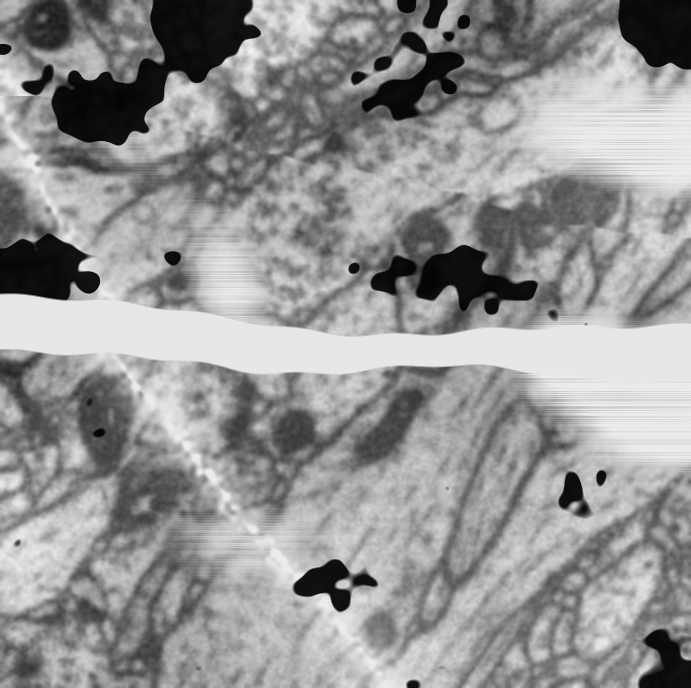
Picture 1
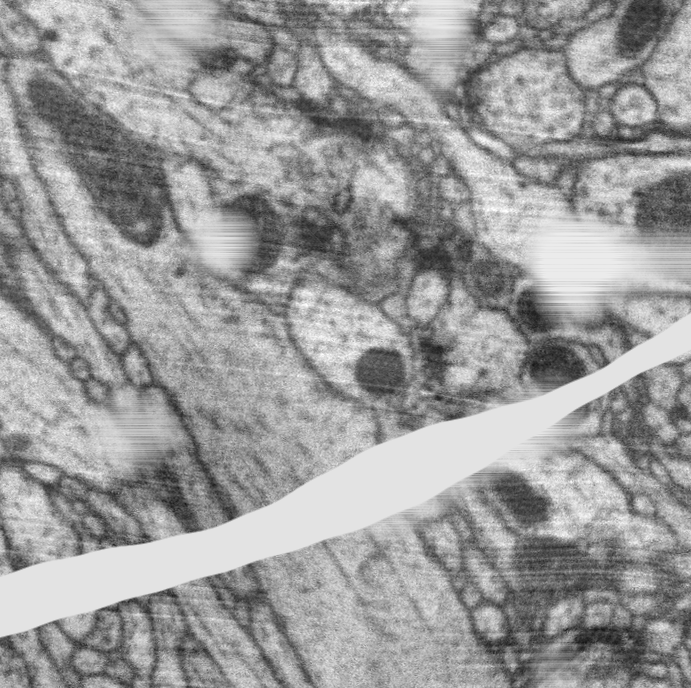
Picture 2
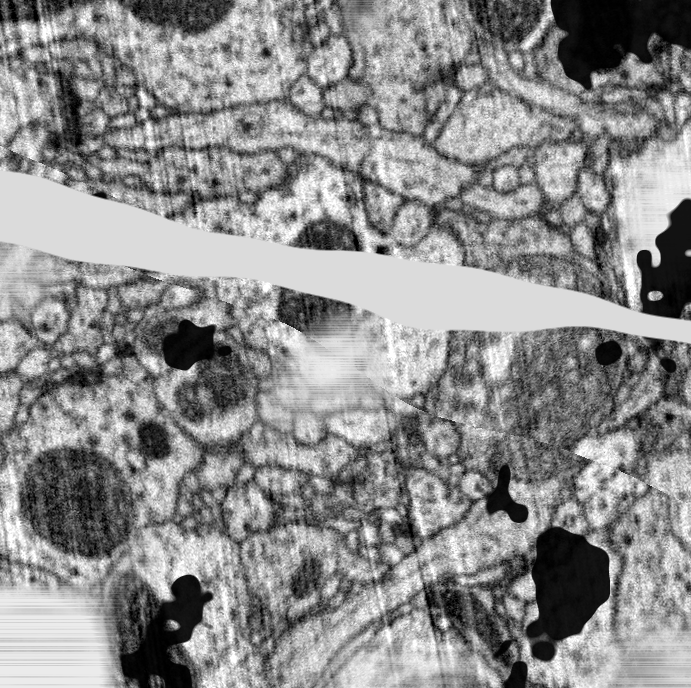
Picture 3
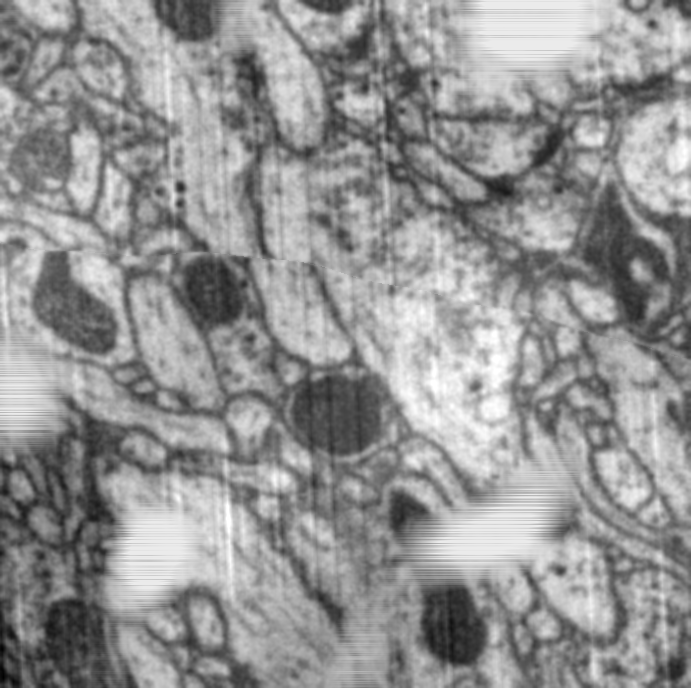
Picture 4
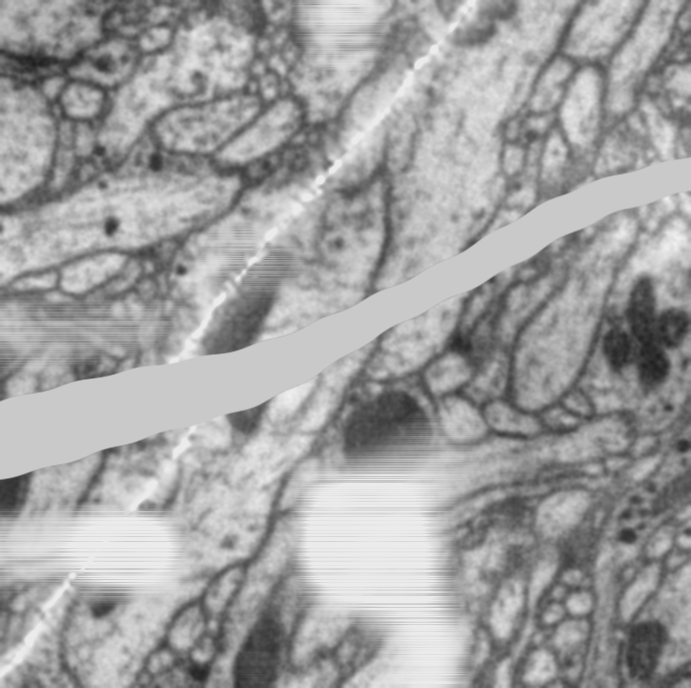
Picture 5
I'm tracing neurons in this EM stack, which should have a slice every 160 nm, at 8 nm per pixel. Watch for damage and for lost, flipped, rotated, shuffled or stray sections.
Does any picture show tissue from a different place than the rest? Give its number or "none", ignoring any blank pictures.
3

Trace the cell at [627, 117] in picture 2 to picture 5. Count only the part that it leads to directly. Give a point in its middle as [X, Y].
[82, 100]

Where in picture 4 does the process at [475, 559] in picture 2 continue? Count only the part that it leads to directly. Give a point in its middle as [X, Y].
[546, 627]

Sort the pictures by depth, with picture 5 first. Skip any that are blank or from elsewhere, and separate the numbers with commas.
5, 4, 1, 2

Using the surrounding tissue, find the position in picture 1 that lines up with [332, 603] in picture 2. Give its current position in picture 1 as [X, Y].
[354, 609]

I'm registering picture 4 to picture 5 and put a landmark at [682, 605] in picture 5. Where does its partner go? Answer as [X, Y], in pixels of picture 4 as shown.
[32, 578]

